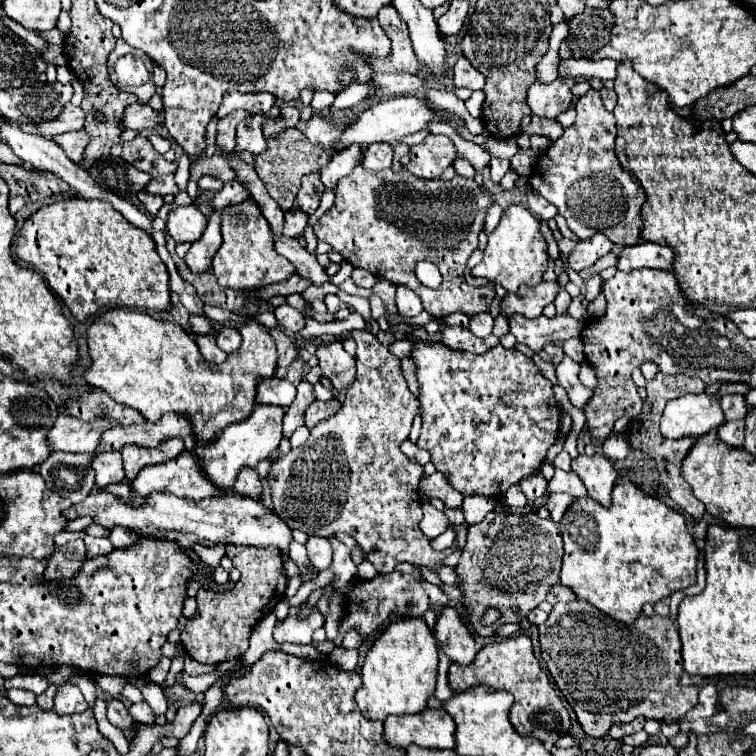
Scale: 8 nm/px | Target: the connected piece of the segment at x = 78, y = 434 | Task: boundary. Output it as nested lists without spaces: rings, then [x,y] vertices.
[[[60,414],[48,432],[48,446],[50,450],[62,452],[94,452],[104,430],[110,430],[114,426],[116,422],[112,420],[96,420],[92,424],[86,424],[68,414]]]

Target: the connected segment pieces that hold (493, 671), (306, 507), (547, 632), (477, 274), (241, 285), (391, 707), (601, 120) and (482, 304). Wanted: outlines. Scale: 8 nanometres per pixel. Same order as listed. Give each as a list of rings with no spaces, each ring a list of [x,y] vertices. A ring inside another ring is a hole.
[[[516,634],[504,638],[500,642],[484,646],[474,662],[468,666],[460,666],[456,662],[450,664],[448,684],[452,692],[462,692],[472,686],[484,684],[494,690],[508,690],[514,694],[514,706],[510,710],[510,722],[522,736],[532,736],[544,744],[554,744],[560,736],[570,728],[570,716],[566,702],[558,696],[556,686],[550,682],[548,674],[540,666],[538,658],[532,652],[532,642],[524,634]]]
[[[356,330],[350,334],[358,344],[356,380],[346,390],[346,400],[336,414],[332,414],[324,422],[318,422],[310,430],[310,436],[302,446],[272,462],[266,480],[270,486],[274,514],[280,516],[292,530],[298,528],[308,536],[330,538],[336,532],[352,536],[362,546],[378,574],[388,574],[396,568],[396,564],[402,562],[424,566],[436,572],[436,568],[442,566],[444,560],[456,550],[456,544],[446,550],[434,550],[432,538],[424,536],[424,532],[420,530],[418,524],[422,520],[422,508],[418,484],[426,476],[426,472],[422,464],[410,460],[400,452],[400,444],[410,434],[412,420],[420,410],[420,402],[408,390],[408,384],[400,372],[400,360],[390,354],[390,350],[380,344],[374,334],[366,330]]]
[[[574,600],[574,602],[560,602],[560,604],[554,604],[552,612],[548,614],[548,620],[544,624],[538,626],[540,630],[540,652],[542,652],[542,660],[546,664],[546,670],[550,672],[550,676],[554,678],[554,684],[558,686],[558,690],[564,694],[564,698],[568,700],[568,704],[572,706],[572,710],[576,712],[576,718],[578,718],[578,724],[582,726],[584,734],[586,736],[592,736],[592,738],[604,738],[610,730],[612,724],[616,722],[632,722],[636,716],[644,716],[646,720],[652,718],[652,720],[660,720],[660,722],[676,722],[678,718],[682,718],[690,708],[694,708],[694,704],[698,702],[698,688],[696,686],[690,686],[690,688],[682,688],[678,686],[678,680],[680,680],[680,674],[682,674],[682,656],[680,656],[680,636],[678,636],[678,628],[676,628],[676,622],[670,618],[670,616],[640,616],[634,624],[626,626],[622,622],[616,622],[612,618],[608,618],[604,612],[600,612],[598,608],[594,608],[592,604],[584,602],[584,600]]]
[[[514,204],[502,212],[502,218],[494,232],[488,236],[484,260],[472,268],[474,278],[486,278],[494,284],[504,286],[508,292],[516,292],[520,286],[538,286],[548,266],[546,240],[540,232],[540,222],[522,204]]]
[[[248,198],[236,206],[224,208],[220,214],[222,214],[224,242],[212,258],[212,272],[218,278],[220,286],[242,292],[254,292],[268,284],[288,280],[294,274],[294,266],[288,264],[284,256],[276,254],[270,226],[266,218],[260,214],[256,202]]]
[[[420,618],[392,622],[372,644],[360,670],[362,686],[356,692],[358,710],[370,720],[386,720],[390,714],[416,714],[434,694],[438,674],[438,646],[432,630]]]
[[[588,90],[576,102],[574,124],[540,154],[538,166],[530,176],[530,186],[558,208],[580,240],[602,232],[614,244],[634,246],[640,238],[640,206],[646,194],[638,178],[624,170],[614,156],[614,136],[614,116],[602,106],[598,90]]]
[[[356,166],[352,174],[338,182],[336,202],[314,224],[314,234],[318,240],[328,242],[332,250],[340,252],[352,266],[366,268],[376,278],[386,278],[392,284],[414,290],[428,314],[436,318],[444,318],[452,312],[474,316],[488,312],[496,296],[494,284],[474,288],[464,280],[466,262],[478,246],[478,234],[490,204],[490,194],[480,192],[474,180],[462,176],[442,182],[440,178],[416,178],[404,168],[400,172],[392,172],[390,168],[384,172],[370,172]],[[420,260],[438,266],[442,274],[440,288],[432,290],[416,280],[414,266]]]

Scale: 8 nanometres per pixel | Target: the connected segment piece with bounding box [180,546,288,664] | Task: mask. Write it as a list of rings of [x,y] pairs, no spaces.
[[[226,546],[226,556],[232,560],[234,568],[240,570],[240,580],[232,590],[216,592],[210,588],[200,588],[196,592],[198,616],[186,620],[186,626],[180,630],[182,644],[190,658],[202,664],[220,664],[226,660],[240,658],[246,648],[254,626],[264,618],[266,612],[286,598],[286,572],[282,566],[282,554],[276,546],[254,548],[254,546]]]

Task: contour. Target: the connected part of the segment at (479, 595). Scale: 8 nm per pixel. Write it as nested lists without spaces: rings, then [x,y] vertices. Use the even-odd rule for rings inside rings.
[[[488,512],[480,524],[468,526],[466,546],[462,548],[456,564],[456,574],[462,580],[462,602],[478,636],[488,638],[498,626],[524,620],[528,612],[546,598],[548,588],[558,582],[562,554],[564,548],[558,526],[552,520],[538,518],[536,514],[528,514],[524,526],[522,514],[500,516],[496,512]],[[488,608],[498,610],[502,616],[492,626],[482,626],[482,614]],[[512,608],[518,608],[518,614],[514,614]]]

